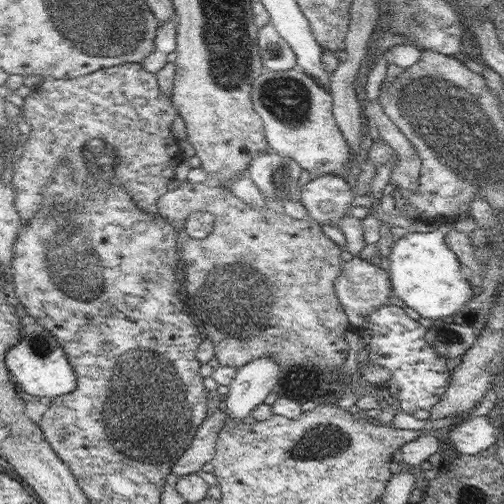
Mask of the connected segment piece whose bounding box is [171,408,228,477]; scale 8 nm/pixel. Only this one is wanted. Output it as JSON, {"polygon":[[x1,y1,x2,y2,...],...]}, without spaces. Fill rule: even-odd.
{"polygon":[[222,408,216,410,211,416,207,416,198,427,190,446,172,465,171,473,180,477,202,470,202,466,214,458,216,442,227,418]]}

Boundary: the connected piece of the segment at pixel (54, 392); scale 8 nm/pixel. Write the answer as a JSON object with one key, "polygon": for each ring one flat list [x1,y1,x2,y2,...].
{"polygon":[[30,315,22,318,24,329,18,343,10,346,5,356,5,365,14,376,19,391,51,399,74,391,77,386,74,367,68,360,64,347,58,343,52,332,46,330]]}

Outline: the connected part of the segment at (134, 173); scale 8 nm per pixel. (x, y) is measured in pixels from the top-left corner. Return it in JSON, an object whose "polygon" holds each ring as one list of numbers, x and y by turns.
{"polygon":[[126,63,112,66,74,79,56,79,45,76,44,82,24,99,23,116,31,126,28,139,23,145,21,157,17,157,13,169,8,172,14,188,16,206,23,224,28,224,36,212,40,212,44,188,53,184,60,164,70,166,73,180,90,192,108,192,110,188,126,190,136,206,152,216,158,216,160,197,167,191,167,184,174,180,176,166,182,155,179,141,172,136,171,125,179,115,170,99,162,94,157,74,144,70,141,64]]}

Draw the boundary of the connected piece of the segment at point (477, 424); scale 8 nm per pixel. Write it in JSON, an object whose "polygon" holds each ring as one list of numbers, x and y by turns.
{"polygon":[[482,416,462,420,450,429,448,438,458,452,478,454,490,446,496,446,497,427]]}

